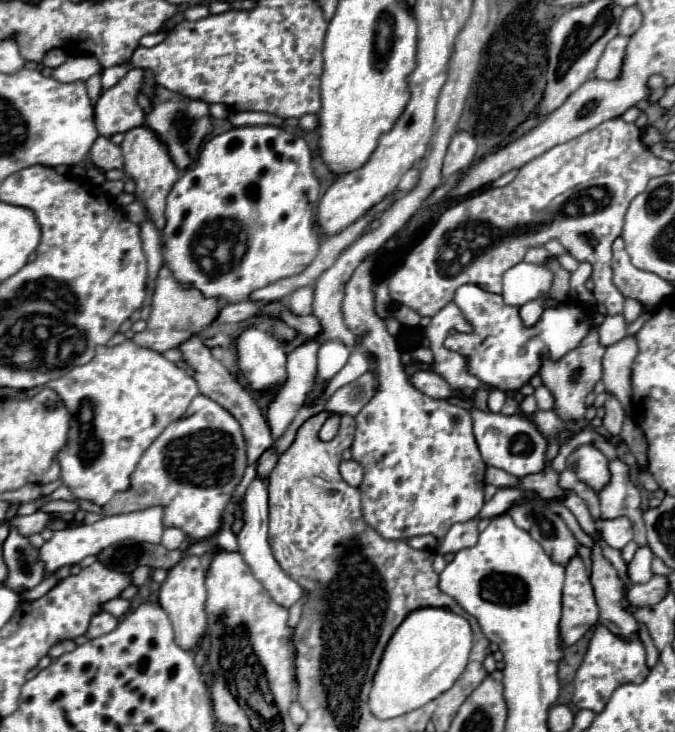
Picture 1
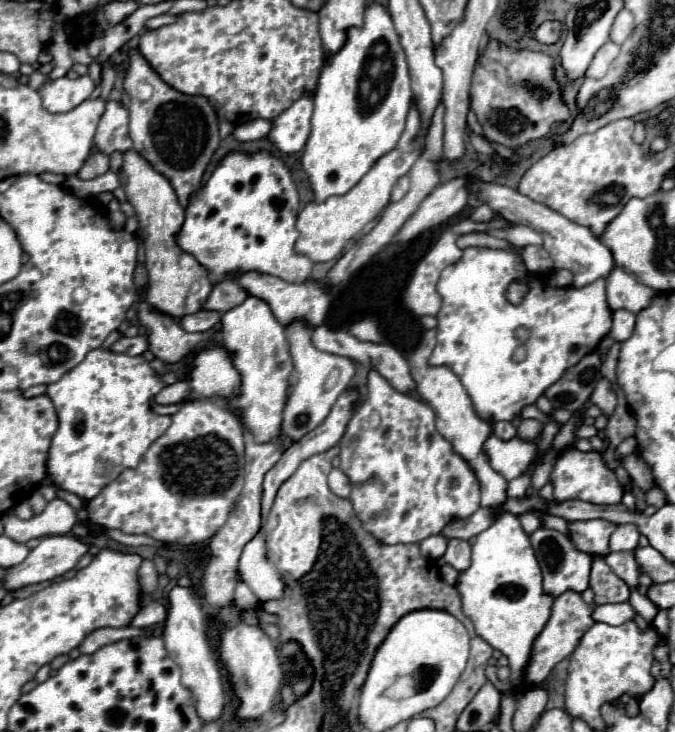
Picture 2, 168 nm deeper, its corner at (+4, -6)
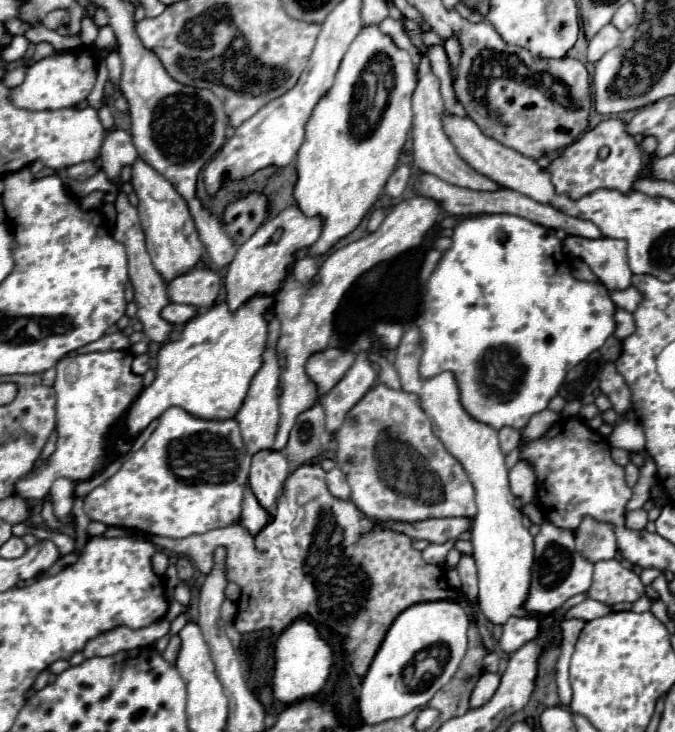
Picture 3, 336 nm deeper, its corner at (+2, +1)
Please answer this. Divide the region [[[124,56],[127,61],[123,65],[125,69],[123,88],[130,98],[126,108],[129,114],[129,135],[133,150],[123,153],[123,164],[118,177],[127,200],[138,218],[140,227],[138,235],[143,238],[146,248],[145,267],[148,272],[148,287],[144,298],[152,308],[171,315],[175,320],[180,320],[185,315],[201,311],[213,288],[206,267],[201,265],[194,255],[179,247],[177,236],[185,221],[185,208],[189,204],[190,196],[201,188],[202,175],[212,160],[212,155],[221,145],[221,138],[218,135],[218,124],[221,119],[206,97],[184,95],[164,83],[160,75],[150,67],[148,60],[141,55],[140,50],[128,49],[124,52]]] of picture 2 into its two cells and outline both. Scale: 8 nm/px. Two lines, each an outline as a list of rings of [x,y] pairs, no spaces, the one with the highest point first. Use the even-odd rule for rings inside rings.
[[[136,48],[128,49],[124,52],[124,56],[126,56],[127,61],[123,65],[125,69],[123,88],[130,98],[126,108],[129,114],[129,135],[132,139],[133,150],[170,181],[180,205],[182,205],[182,208],[187,208],[190,196],[202,186],[202,175],[204,175],[208,163],[212,160],[212,155],[221,145],[221,138],[218,135],[218,124],[221,119],[206,97],[184,95],[184,93],[180,93],[180,91],[176,91],[176,89],[164,83],[160,75],[150,67],[148,60],[141,55],[140,50]]]
[[[134,150],[123,153],[118,177],[138,218],[138,235],[143,238],[146,248],[148,287],[145,300],[152,308],[171,315],[175,320],[201,311],[212,292],[213,284],[206,267],[178,245],[177,236],[185,221],[185,208],[180,205],[170,181]]]

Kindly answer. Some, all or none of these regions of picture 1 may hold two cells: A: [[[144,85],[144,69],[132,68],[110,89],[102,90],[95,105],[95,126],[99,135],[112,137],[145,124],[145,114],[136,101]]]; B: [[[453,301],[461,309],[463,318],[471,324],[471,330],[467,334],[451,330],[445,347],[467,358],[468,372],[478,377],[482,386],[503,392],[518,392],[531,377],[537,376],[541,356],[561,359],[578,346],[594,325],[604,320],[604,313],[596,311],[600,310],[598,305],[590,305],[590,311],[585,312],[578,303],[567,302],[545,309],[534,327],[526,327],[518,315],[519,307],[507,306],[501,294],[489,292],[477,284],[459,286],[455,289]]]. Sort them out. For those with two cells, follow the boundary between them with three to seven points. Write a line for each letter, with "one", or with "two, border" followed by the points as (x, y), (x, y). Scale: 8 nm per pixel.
A: one
B: one

